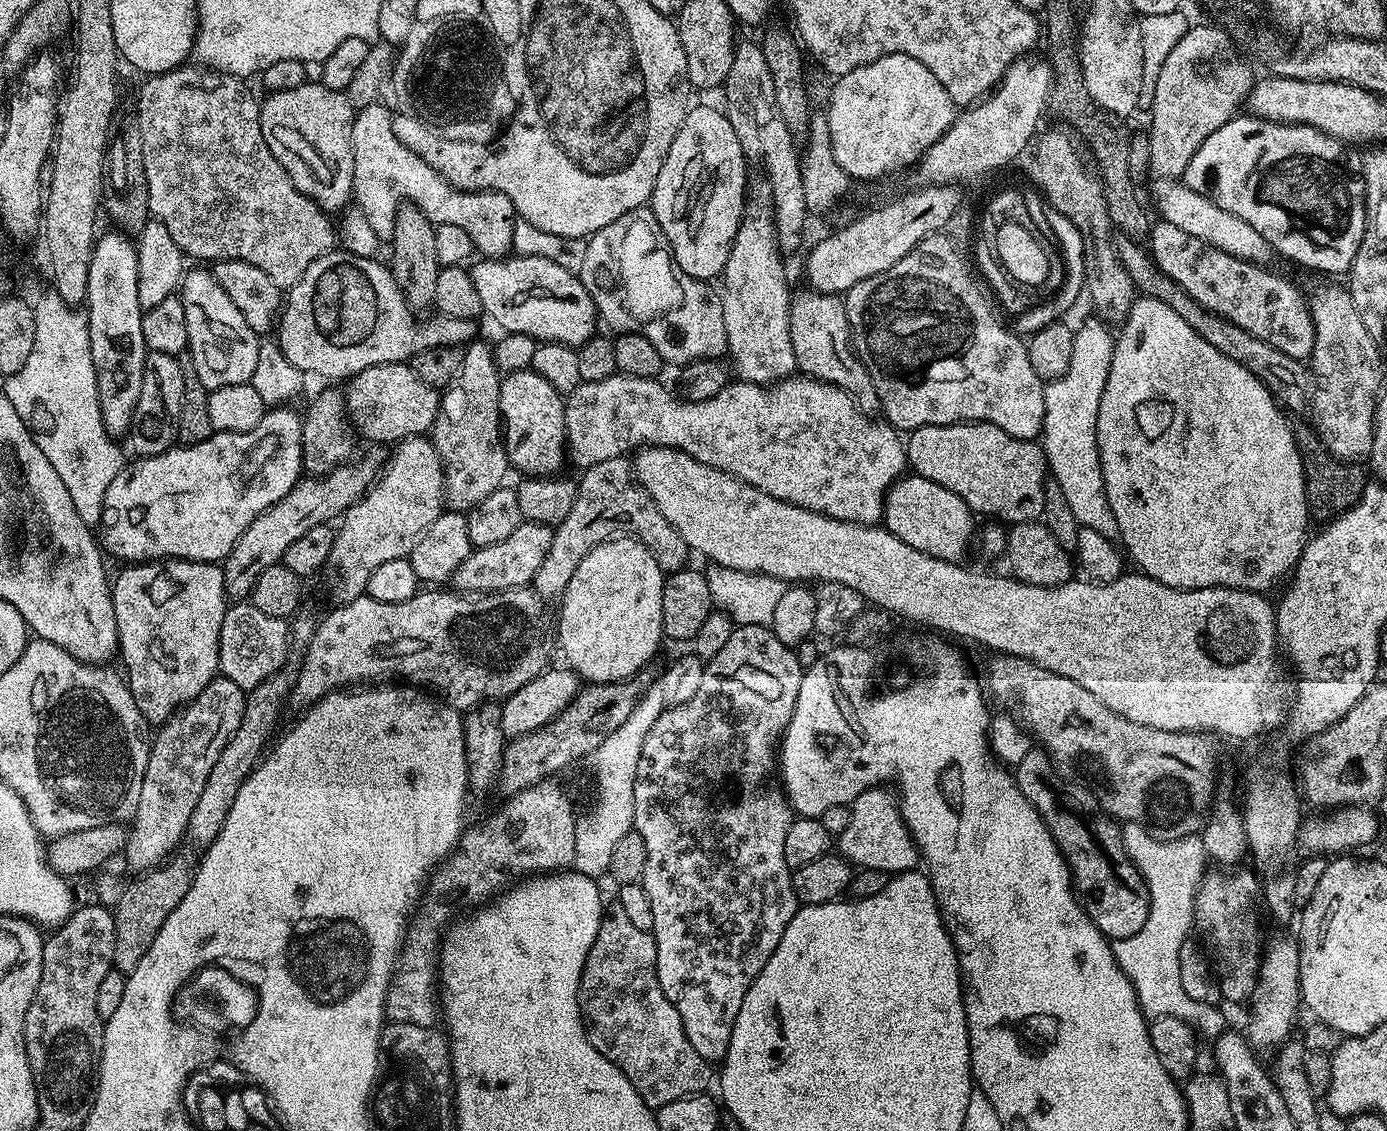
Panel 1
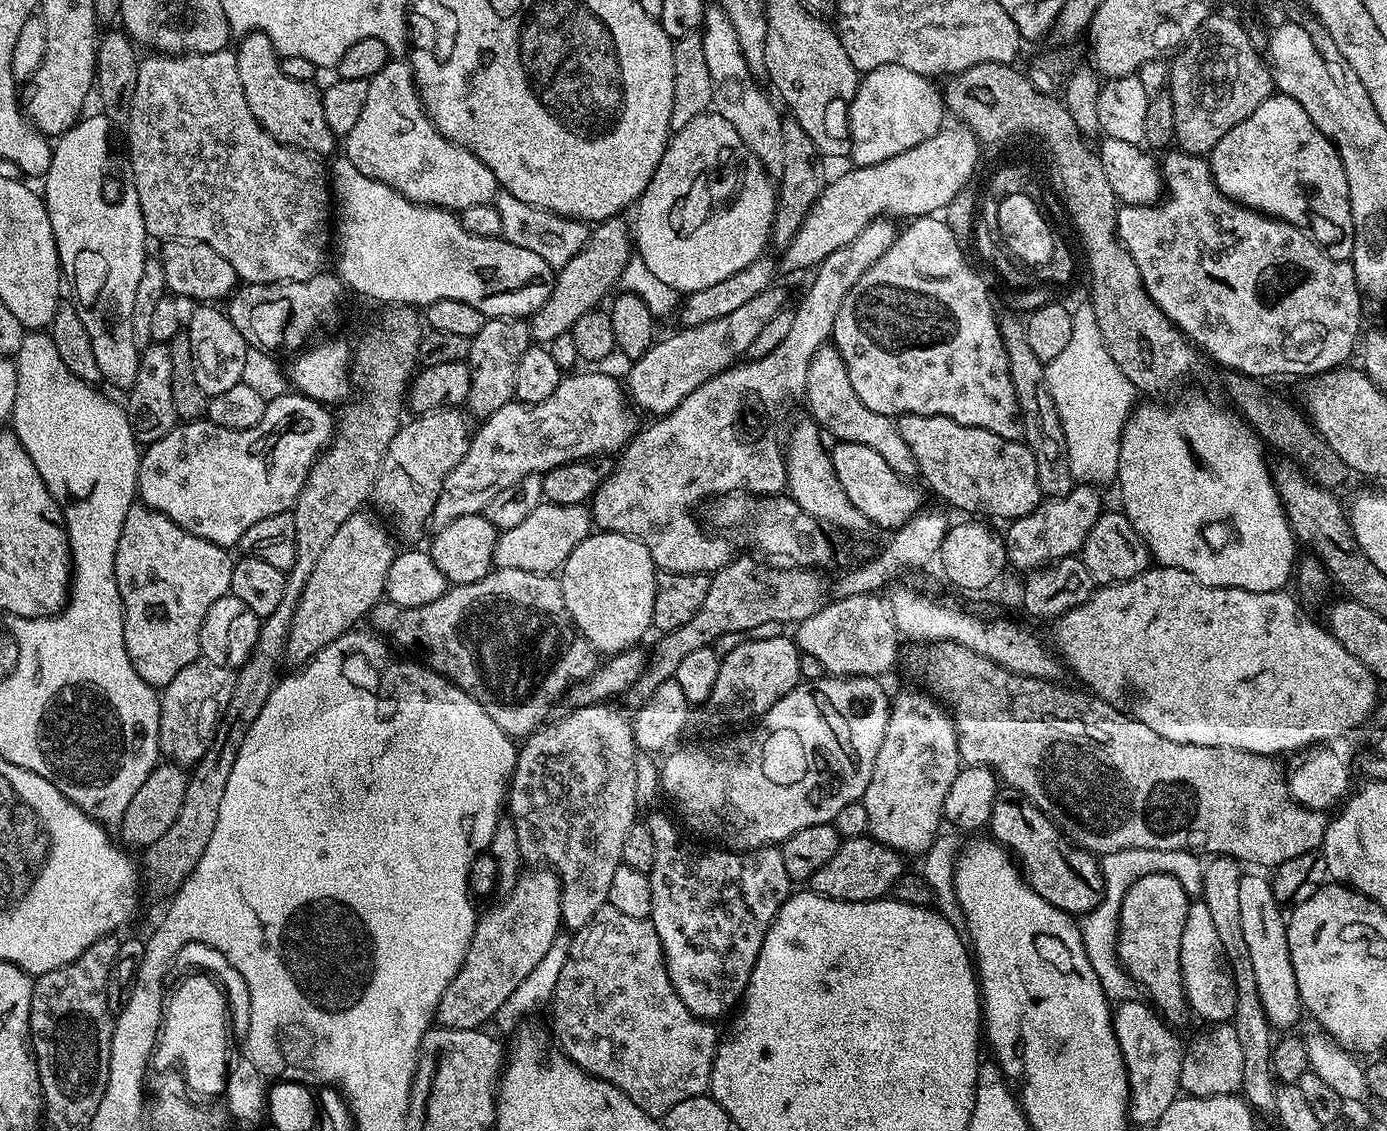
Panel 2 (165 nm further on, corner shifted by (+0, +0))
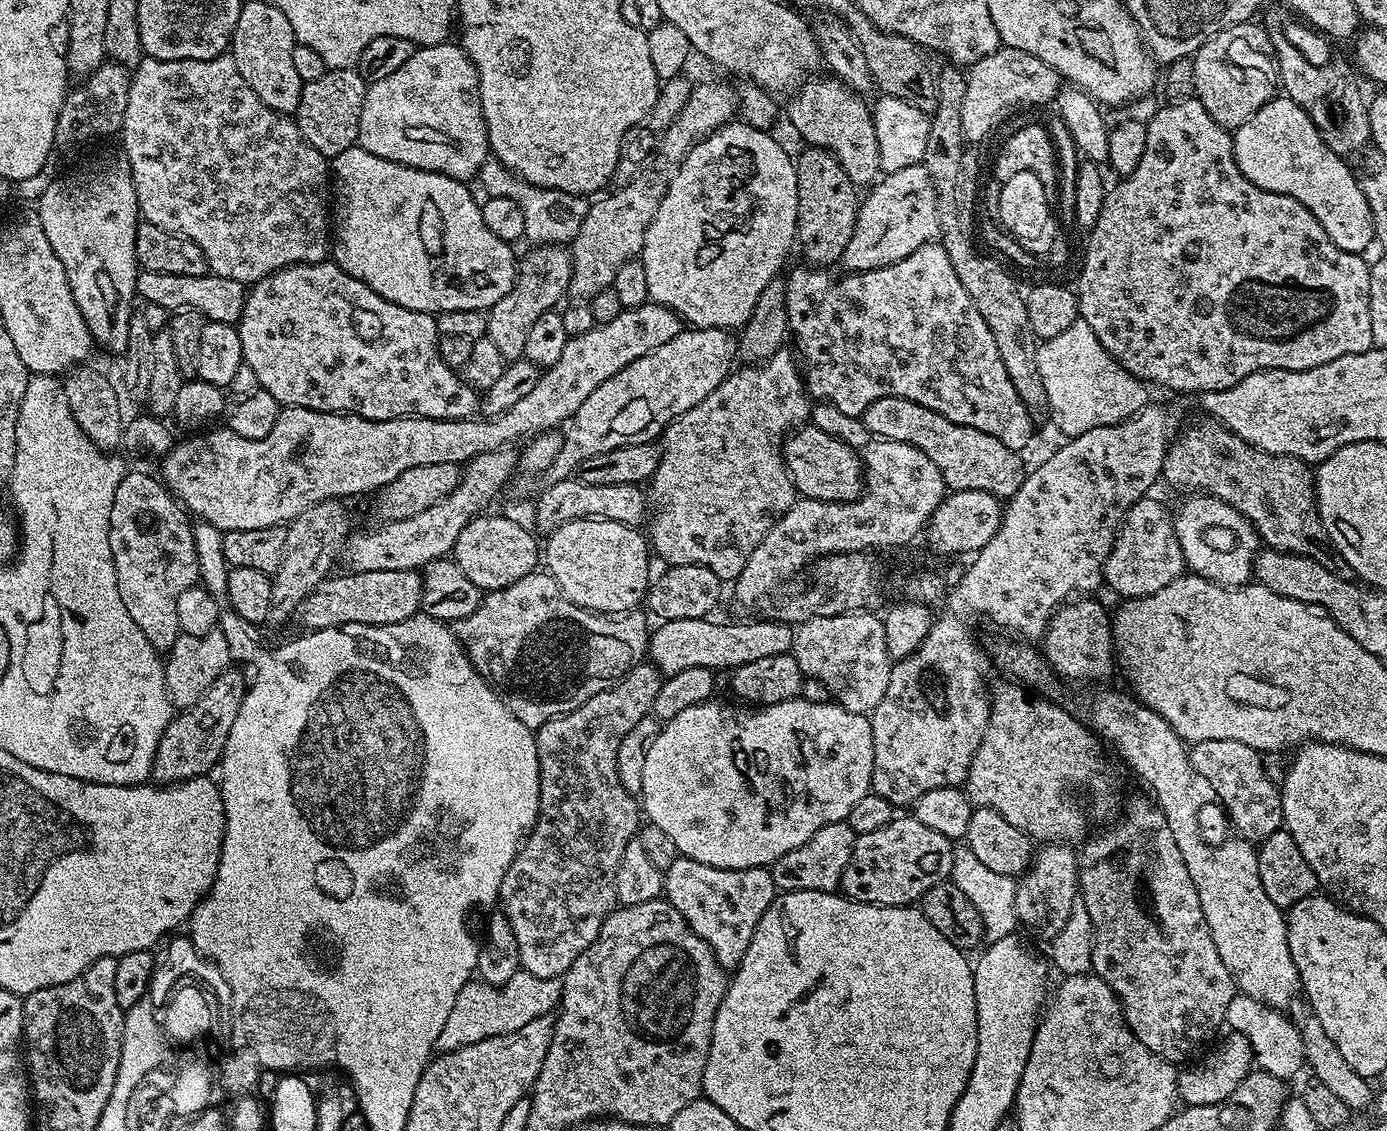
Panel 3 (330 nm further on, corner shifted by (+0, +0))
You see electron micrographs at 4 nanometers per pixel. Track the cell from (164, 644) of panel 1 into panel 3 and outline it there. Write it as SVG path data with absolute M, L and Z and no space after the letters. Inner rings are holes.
M128 470L125 471L122 482L118 482L114 506L110 506L110 554L114 558L114 574L118 582L118 594L122 597L122 606L130 610L130 618L134 618L138 630L146 634L150 646L164 654L182 634L178 626L178 594L200 584L200 571L192 533L193 525L188 524L189 513L157 477L156 480L148 472Z

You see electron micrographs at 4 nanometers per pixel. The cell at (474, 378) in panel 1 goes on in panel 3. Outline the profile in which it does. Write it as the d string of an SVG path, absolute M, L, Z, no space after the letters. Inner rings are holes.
M542 244L529 247L525 256L519 257L516 265L516 283L510 294L502 298L493 308L487 309L488 337L506 362L521 359L526 350L526 337L537 318L553 311L569 295L572 282L572 253L559 244Z

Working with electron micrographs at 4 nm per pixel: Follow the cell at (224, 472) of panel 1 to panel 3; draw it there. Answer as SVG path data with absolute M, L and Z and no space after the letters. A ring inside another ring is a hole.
M651 302L637 308L625 308L618 314L618 318L613 318L612 321L605 324L597 324L595 328L586 330L586 334L568 337L566 347L562 349L562 355L558 358L558 362L554 362L554 366L543 369L537 375L534 387L515 406L510 406L510 410L506 410L497 416L479 418L480 420L476 420L477 418L435 420L434 418L422 418L421 416L403 416L393 420L367 420L361 416L350 416L339 412L315 412L305 408L285 407L281 411L278 422L274 422L274 430L270 430L270 434L266 434L266 438L258 438L257 440L242 438L230 431L226 426L220 426L220 428L214 429L213 432L204 432L201 436L192 436L189 440L180 440L174 443L171 450L163 453L162 456L162 460L164 460L164 476L162 475L162 480L168 491L176 497L177 501L197 521L212 524L223 533L233 532L234 530L262 530L266 526L274 526L275 524L287 526L292 523L294 518L298 518L298 514L302 514L302 510L306 510L312 504L317 504L323 500L345 498L344 496L360 496L363 492L375 494L380 489L385 488L390 482L394 482L394 478L398 478L398 474L402 474L402 470L414 470L414 466L434 466L434 462L450 462L451 464L463 466L469 460L473 460L478 454L493 452L499 448L515 445L515 440L521 439L520 441L523 441L525 438L536 436L542 431L563 425L571 420L572 415L578 410L578 406L582 406L582 402L586 402L586 398L590 398L590 394L594 394L594 390L598 390L598 386L602 386L602 382L606 382L606 378L614 378L614 374L618 374L618 370L626 370L626 366L630 366L630 362L634 362L634 358L642 358L642 354L650 354L650 350L658 350L658 346L662 346L665 342L670 342L670 338L674 338L681 330L681 318L673 308L667 308L661 304L653 304Z

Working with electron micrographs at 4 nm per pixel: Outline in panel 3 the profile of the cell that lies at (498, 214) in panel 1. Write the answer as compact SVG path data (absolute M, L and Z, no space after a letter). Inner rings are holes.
M459 43L417 47L394 74L367 85L359 147L378 154L378 158L405 164L407 168L471 181L471 176L479 177L480 168L490 158L479 91L476 67Z

